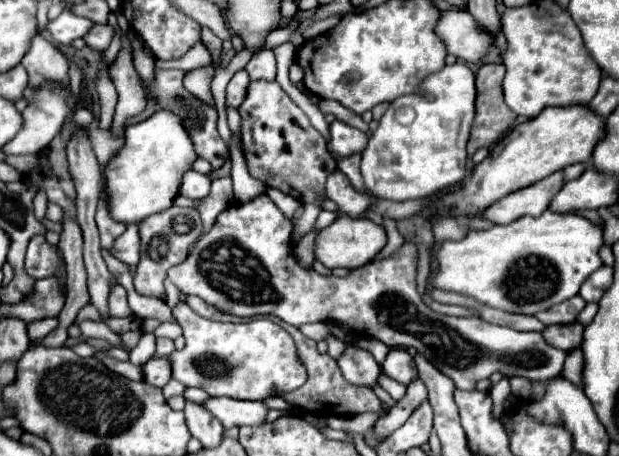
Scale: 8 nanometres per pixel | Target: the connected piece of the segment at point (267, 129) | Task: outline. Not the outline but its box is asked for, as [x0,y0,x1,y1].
[239,80,337,238]

